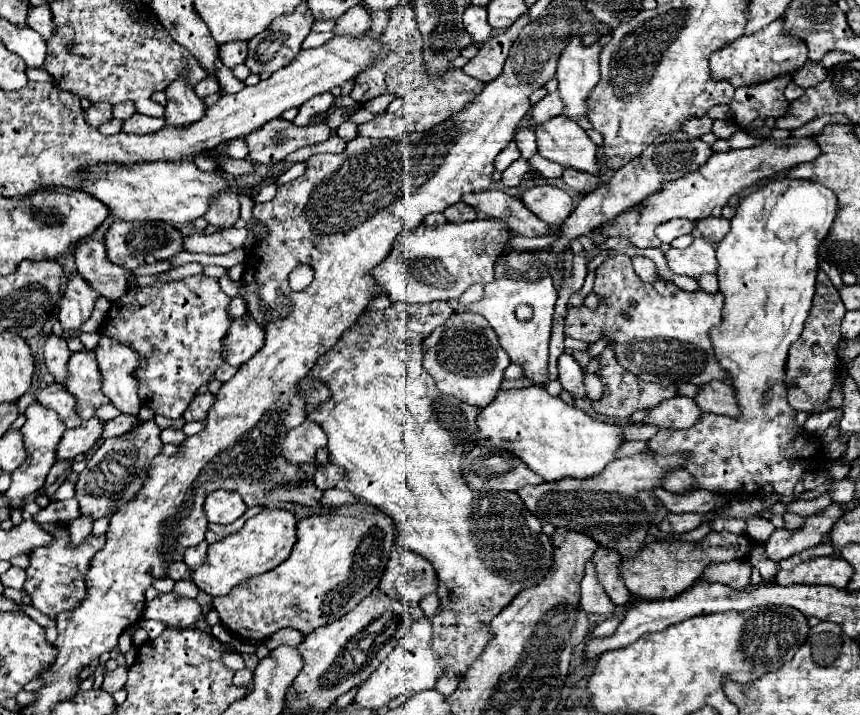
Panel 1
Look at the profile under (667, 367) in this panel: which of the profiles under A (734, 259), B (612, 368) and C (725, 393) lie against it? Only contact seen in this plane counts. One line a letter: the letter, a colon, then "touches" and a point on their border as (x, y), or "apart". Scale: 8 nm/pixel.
A: touches (710, 338)
B: touches (634, 374)
C: touches (712, 380)

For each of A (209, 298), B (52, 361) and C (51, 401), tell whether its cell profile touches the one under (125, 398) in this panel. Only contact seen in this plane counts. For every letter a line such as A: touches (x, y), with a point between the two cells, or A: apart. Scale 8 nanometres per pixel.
A: touches (126, 345)
B: apart
C: apart

